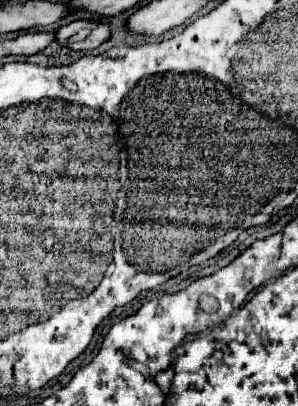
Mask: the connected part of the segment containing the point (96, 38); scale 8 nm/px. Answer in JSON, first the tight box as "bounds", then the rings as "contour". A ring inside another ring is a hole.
{"bounds":[56,19,110,51],"contour":[[[78,19],[56,31],[56,41],[72,51],[90,51],[110,39],[110,23],[94,19]]]}

